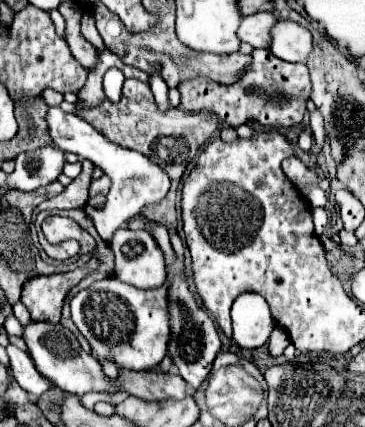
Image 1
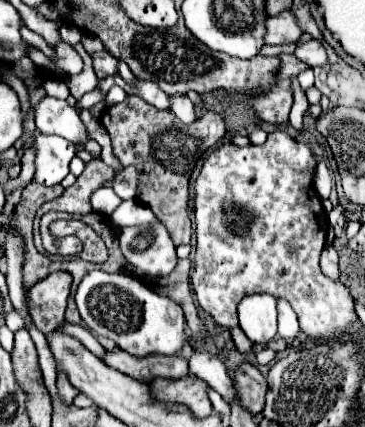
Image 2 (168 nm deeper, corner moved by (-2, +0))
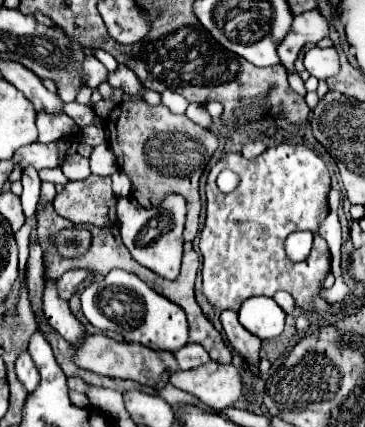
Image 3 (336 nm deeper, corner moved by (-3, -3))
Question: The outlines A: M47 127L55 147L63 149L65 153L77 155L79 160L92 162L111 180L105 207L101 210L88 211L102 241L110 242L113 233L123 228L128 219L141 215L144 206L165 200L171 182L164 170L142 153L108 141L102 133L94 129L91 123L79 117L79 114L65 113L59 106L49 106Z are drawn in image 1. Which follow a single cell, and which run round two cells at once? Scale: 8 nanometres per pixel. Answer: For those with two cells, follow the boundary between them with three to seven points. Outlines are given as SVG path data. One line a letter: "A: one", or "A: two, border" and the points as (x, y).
A: one

